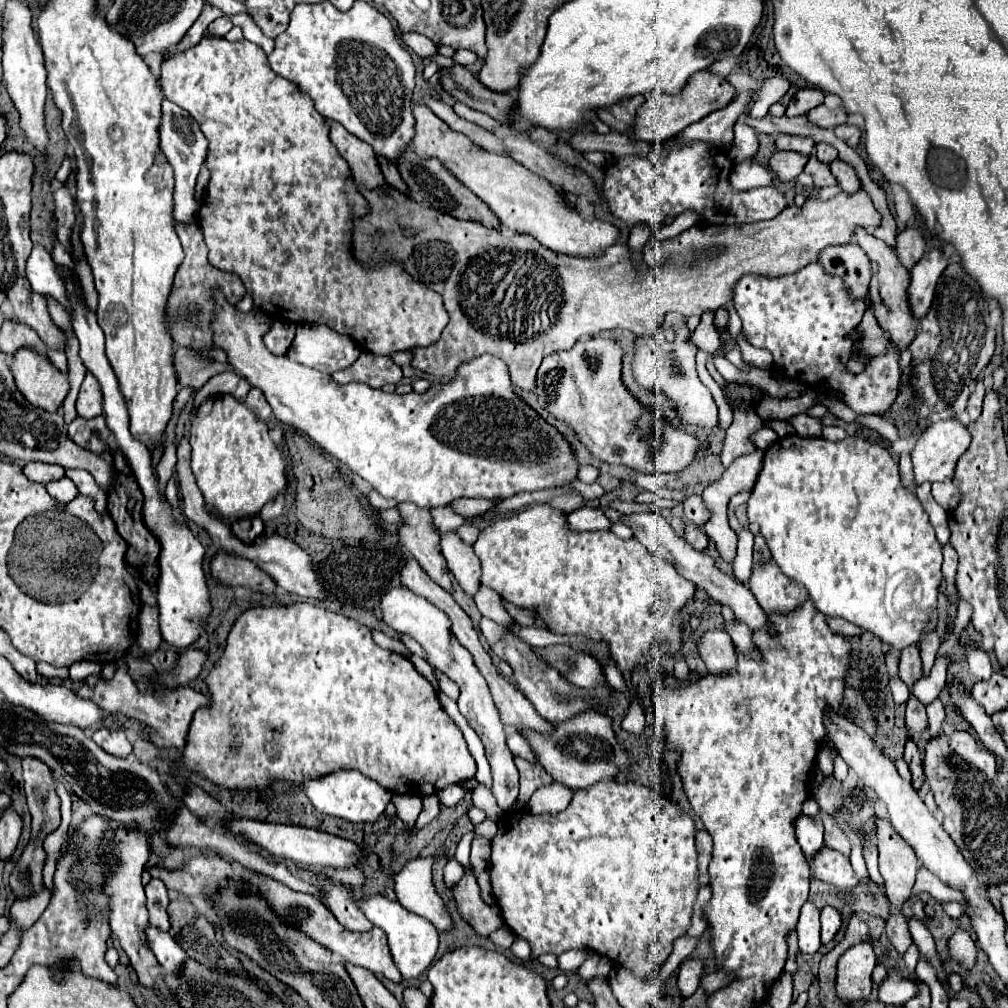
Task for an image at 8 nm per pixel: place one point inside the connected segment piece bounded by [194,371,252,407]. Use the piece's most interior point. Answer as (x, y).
(229, 382)

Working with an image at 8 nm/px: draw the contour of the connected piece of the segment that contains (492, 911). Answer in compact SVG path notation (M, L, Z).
M464 867L464 877L456 883L454 897L458 903L460 915L476 929L478 935L488 937L492 931L496 931L502 925L498 907L484 905L484 901L480 899L476 877L472 875L470 867Z

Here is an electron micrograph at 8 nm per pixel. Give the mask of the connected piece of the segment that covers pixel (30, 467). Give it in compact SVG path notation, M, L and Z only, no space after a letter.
M26 463L22 467L22 471L36 483L50 483L50 481L56 481L60 477L64 477L64 469L58 467L58 465L46 465L46 463Z

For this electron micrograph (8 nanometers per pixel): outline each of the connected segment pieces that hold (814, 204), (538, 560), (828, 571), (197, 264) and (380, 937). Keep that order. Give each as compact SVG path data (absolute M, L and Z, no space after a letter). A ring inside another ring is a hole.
M360 187L360 193L366 197L366 201L370 203L372 211L362 217L362 219L356 219L356 227L354 227L354 249L356 249L356 255L362 259L362 261L374 261L378 263L380 259L400 259L404 261L404 269L416 277L416 281L428 285L430 289L434 289L436 293L440 293L444 297L444 307L446 311L450 313L450 323L446 325L442 337L438 343L426 347L426 349L414 349L414 359L412 359L412 367L414 369L420 369L422 373L428 373L428 375L434 375L434 377L444 377L444 379L452 379L458 371L458 367L482 353L490 353L498 359L502 359L506 365L508 365L508 371L510 371L510 381L514 383L514 387L518 389L524 389L524 391L532 391L534 389L534 381L536 381L536 371L542 363L542 359L554 351L568 351L582 335L596 335L600 331L610 331L610 329L626 329L626 331L632 331L634 335L638 337L654 337L656 335L656 327L660 327L664 323L664 317L666 313L680 313L684 317L690 317L690 315L702 315L706 311L716 311L718 307L726 305L730 301L730 295L732 295L732 285L746 273L758 273L758 275L770 275L770 277L776 277L776 275L786 275L786 273L794 273L798 269L802 269L804 265L808 263L814 263L820 255L820 251L824 247L832 247L832 245L846 245L852 241L854 237L854 229L856 227L862 227L862 229L876 229L880 225L880 213L874 209L872 201L870 201L870 195L860 189L856 191L854 195L846 195L846 193L838 193L836 197L832 199L818 199L818 197L810 197L802 207L786 207L778 217L770 219L770 221L760 221L760 223L750 223L750 225L722 225L722 227L700 227L700 225L694 225L690 229L686 229L684 233L680 233L676 239L668 239L668 241L662 241L662 249L670 255L674 255L674 259L678 259L676 263L678 265L670 265L670 267L664 267L660 273L648 273L646 279L642 279L634 265L630 263L630 253L628 253L628 245L612 245L608 247L602 255L598 257L574 257L574 255L564 255L564 253L556 253L548 247L544 247L542 243L538 243L534 237L530 235L520 235L520 233L512 233L512 231L494 231L494 229L486 229L482 227L480 223L470 223L470 221L458 221L446 213L440 213L440 211L434 211L432 207L426 207L402 193L398 193L394 187L388 187L388 189L366 189L366 187ZM708 247L722 247L722 253L712 257L712 259L696 259L696 255L702 255L704 249Z
M542 505L526 507L504 519L492 521L480 531L474 551L482 561L482 585L498 591L500 597L518 605L534 609L554 633L584 635L588 639L604 639L610 645L610 653L620 671L632 671L638 665L638 657L650 651L654 645L662 645L664 653L672 655L680 649L684 637L680 611L694 597L696 587L678 575L678 571L662 559L652 559L650 553L636 539L618 539L612 531L576 533L566 527L566 513ZM652 605L658 605L656 615L650 613Z
M788 435L780 441L776 441L764 453L762 471L760 471L754 491L748 499L748 519L752 523L760 525L760 533L766 537L772 559L778 563L778 567L782 569L784 575L788 575L790 579L794 579L806 587L810 599L814 601L814 605L820 613L824 613L828 617L842 617L842 619L874 633L878 639L882 639L884 643L892 645L898 651L902 651L910 645L916 645L920 649L922 635L936 631L936 623L938 623L936 599L938 599L938 587L942 583L942 545L938 543L934 529L928 521L928 515L926 515L924 507L920 505L914 489L902 485L898 463L892 459L892 455L884 447L880 447L876 443L868 443L860 437L844 437L842 441L828 441L824 437Z
M176 223L176 233L182 241L184 261L178 267L178 273L174 279L174 289L172 289L172 295L168 299L168 307L166 307L168 309L170 335L174 339L174 347L192 347L192 349L198 349L202 353L208 353L208 349L212 347L210 323L214 317L214 301L210 297L210 289L212 287L222 289L228 303L238 303L246 295L246 291L244 291L244 285L238 279L238 275L220 271L220 269L210 265L208 247L204 243L202 229L196 223L192 223L192 225Z
M248 875L246 877L248 881L252 881L252 885L256 889L260 889L262 893L266 893L266 899L268 903L272 905L274 913L278 917L282 917L284 921L292 923L294 927L298 927L302 933L306 933L308 937L312 937L314 941L318 941L320 945L326 945L334 955L338 955L342 961L346 963L352 963L352 965L360 965L376 975L384 975L386 979L394 981L394 983L402 983L402 977L392 961L392 955L390 955L390 949L388 949L388 941L386 941L386 933L382 929L372 929L372 931L366 931L366 933L352 933L348 929L344 929L336 919L334 915L328 911L326 905L322 905L318 899L312 899L312 895L306 895L306 893L296 893L288 887L282 887L282 883L278 881L270 881L270 879L264 879L264 883L256 877L256 875Z

